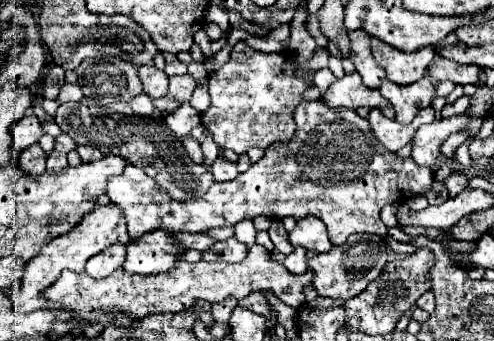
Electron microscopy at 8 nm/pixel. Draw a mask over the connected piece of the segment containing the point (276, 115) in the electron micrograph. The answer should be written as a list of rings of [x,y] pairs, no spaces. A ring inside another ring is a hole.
[[[238,41],[232,47],[232,55],[230,55],[228,63],[222,69],[214,71],[208,79],[208,91],[210,91],[212,105],[202,113],[202,125],[212,133],[214,141],[220,147],[232,149],[238,155],[246,153],[250,147],[266,149],[272,143],[288,143],[296,131],[292,111],[304,99],[302,95],[313,83],[315,72],[327,67],[329,56],[330,53],[326,47],[318,47],[314,51],[314,55],[310,57],[310,61],[306,65],[302,65],[298,61],[298,57],[292,55],[290,51],[262,53],[262,51],[256,51],[250,45],[246,45],[246,41]]]

